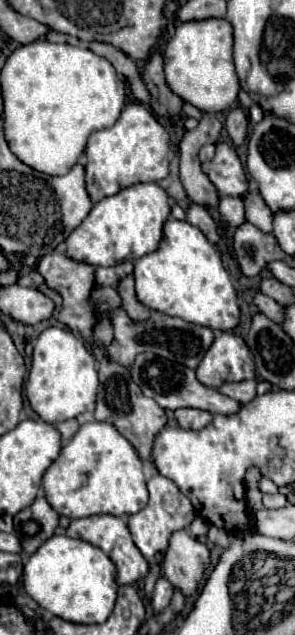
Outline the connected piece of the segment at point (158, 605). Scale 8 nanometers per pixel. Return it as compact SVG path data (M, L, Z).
M159 578L153 590L153 598L151 598L151 606L155 612L163 612L169 606L169 600L173 596L173 586L167 578Z

